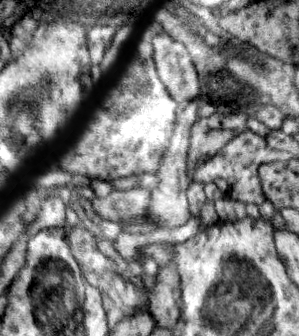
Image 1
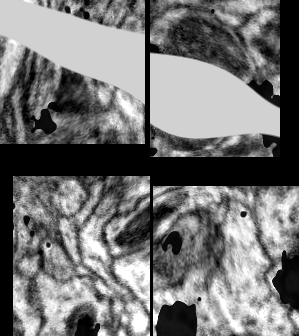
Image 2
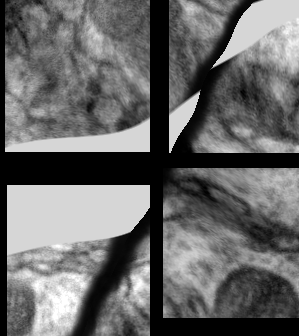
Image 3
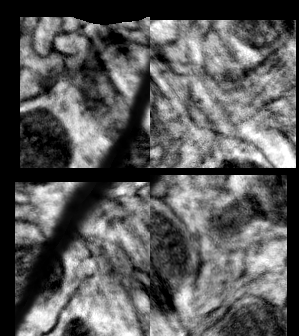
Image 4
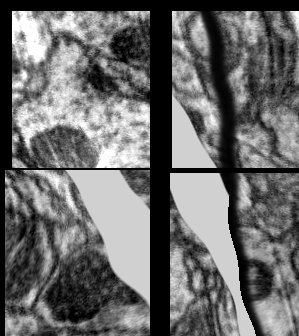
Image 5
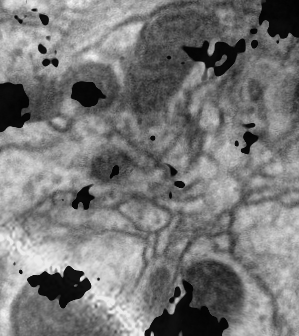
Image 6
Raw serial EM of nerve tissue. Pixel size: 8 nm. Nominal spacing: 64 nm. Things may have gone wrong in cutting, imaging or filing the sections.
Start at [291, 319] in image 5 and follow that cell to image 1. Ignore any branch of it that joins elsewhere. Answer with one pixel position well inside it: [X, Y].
[56, 322]

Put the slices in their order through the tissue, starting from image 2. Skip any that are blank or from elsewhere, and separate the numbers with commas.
2, 5, 4, 3, 6, 1

